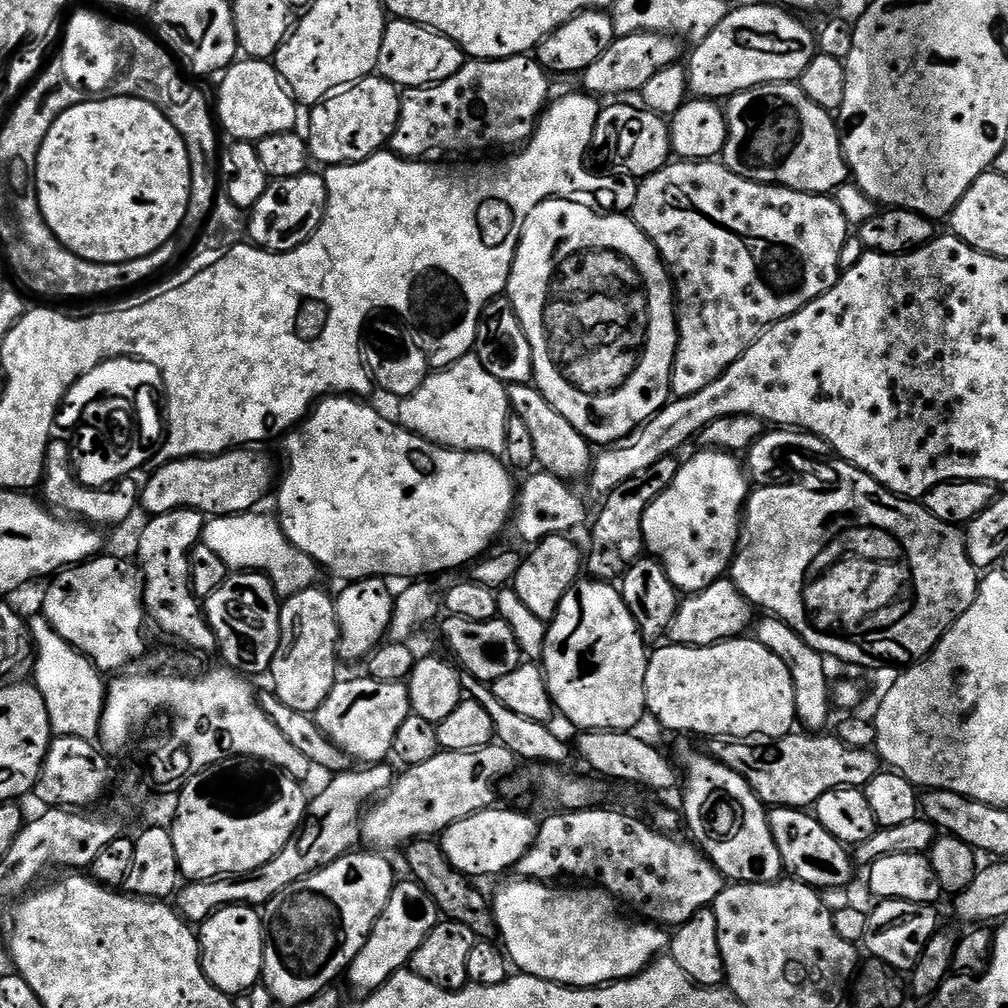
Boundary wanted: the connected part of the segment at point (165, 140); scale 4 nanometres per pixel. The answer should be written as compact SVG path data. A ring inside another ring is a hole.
M106 96L103 98L87 99L84 104L74 105L73 108L66 109L59 118L50 126L50 134L46 134L46 142L42 142L42 150L38 154L36 163L36 193L42 214L54 230L58 239L72 251L90 262L99 264L113 264L114 262L130 262L131 260L141 260L146 254L154 254L163 244L173 243L172 235L178 233L184 227L186 218L186 206L190 202L190 158L188 157L188 147L184 137L154 106L145 100L139 100L133 96Z

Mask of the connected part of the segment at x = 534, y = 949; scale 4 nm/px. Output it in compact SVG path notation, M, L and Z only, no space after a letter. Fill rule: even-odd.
M516 878L513 884L508 884L500 893L497 894L496 900L491 901L492 912L496 915L496 931L499 939L502 941L502 946L507 954L509 961L523 975L542 978L544 981L552 981L555 984L562 984L572 988L593 988L603 987L605 984L616 983L619 980L628 980L632 976L636 976L643 972L645 968L650 966L669 947L670 936L667 931L661 930L659 927L653 926L648 922L638 922L634 925L628 922L627 918L616 913L618 909L617 901L613 900L607 892L596 886L568 886L572 888L560 888L564 886L553 886L548 882L539 880L526 880Z

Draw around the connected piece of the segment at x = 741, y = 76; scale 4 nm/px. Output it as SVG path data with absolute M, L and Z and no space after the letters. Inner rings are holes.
M772 4L733 7L711 34L693 47L692 57L686 60L691 95L720 102L763 84L799 81L802 70L818 55L813 29L811 32L800 20L791 11Z

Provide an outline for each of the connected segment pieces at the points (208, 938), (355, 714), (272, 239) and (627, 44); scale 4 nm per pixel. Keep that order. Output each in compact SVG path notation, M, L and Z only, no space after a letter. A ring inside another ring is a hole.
M227 904L208 917L198 928L200 941L200 963L208 981L218 990L235 998L239 992L245 992L261 983L264 975L264 922L261 913L247 904Z
M341 679L336 683L326 702L322 702L320 709L314 713L314 719L326 738L333 740L353 761L361 760L361 765L371 766L387 761L392 756L394 734L398 734L402 722L412 715L412 703L407 683L363 679Z
M309 170L301 176L272 180L269 183L266 194L258 198L258 202L250 209L248 217L248 240L255 247L263 248L266 252L289 252L302 246L302 242L306 242L315 234L318 226L324 221L324 212L328 209L328 191L323 175L316 173L315 176L314 172Z
M654 32L617 36L610 50L606 50L606 54L602 54L602 58L598 58L598 62L594 62L594 66L590 66L582 74L583 91L597 98L616 98L619 97L616 96L619 92L639 93L640 88L646 86L646 82L650 82L654 74L658 74L658 70L666 70L666 66L681 59L679 46L681 47L675 39Z

